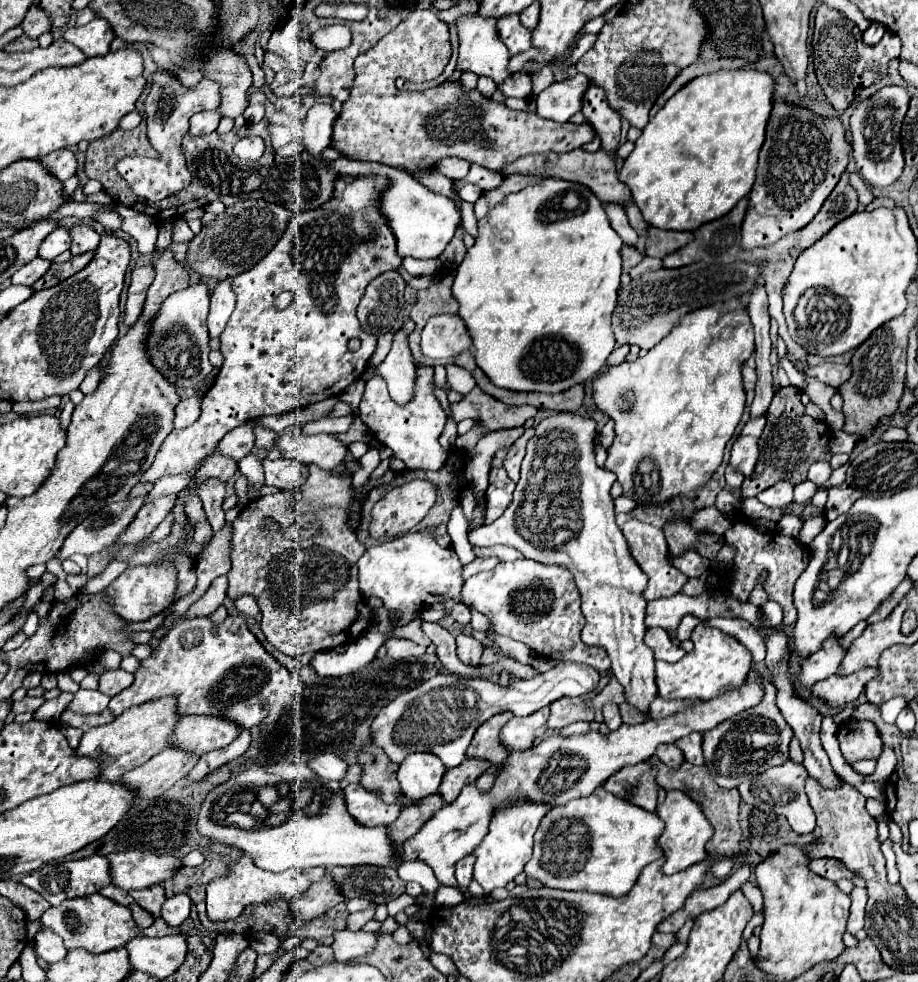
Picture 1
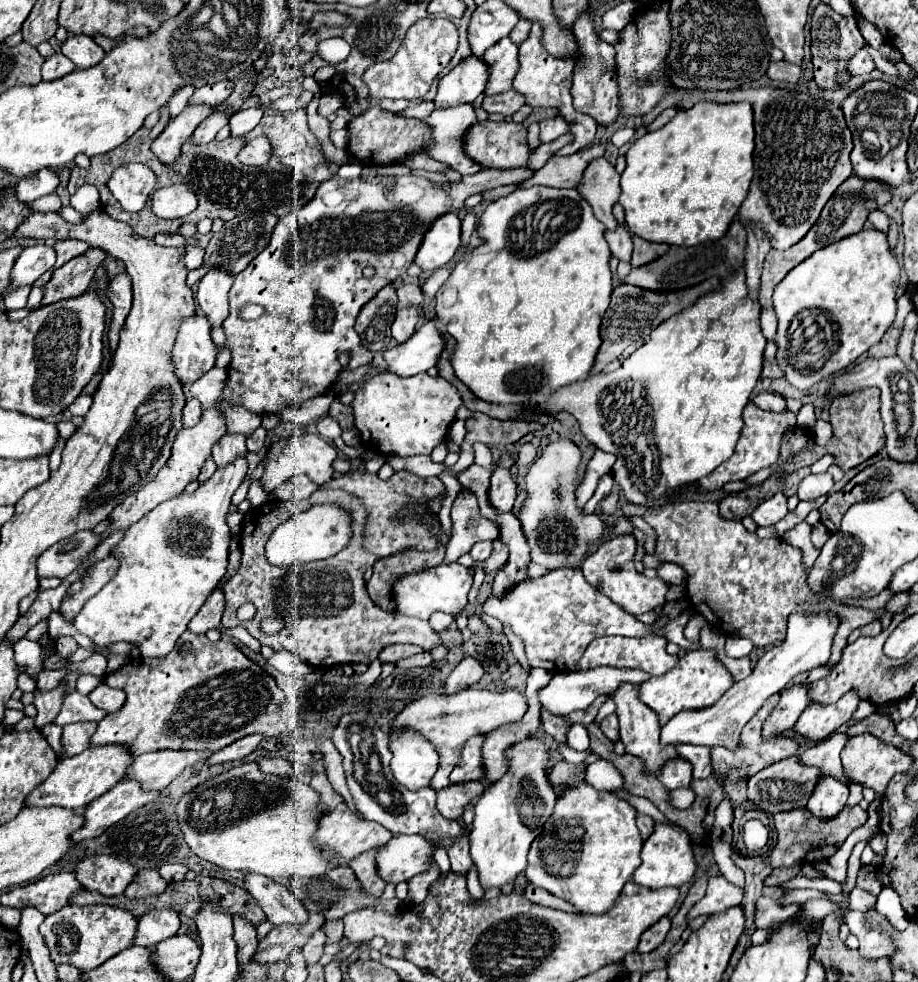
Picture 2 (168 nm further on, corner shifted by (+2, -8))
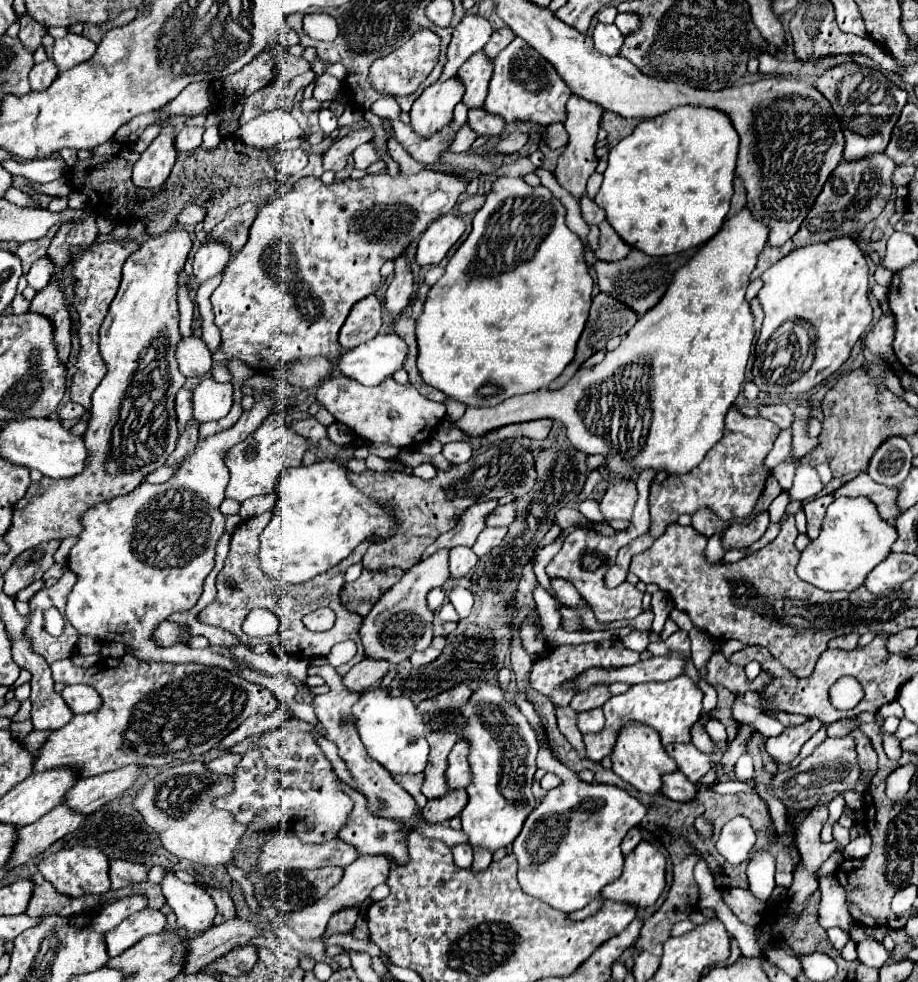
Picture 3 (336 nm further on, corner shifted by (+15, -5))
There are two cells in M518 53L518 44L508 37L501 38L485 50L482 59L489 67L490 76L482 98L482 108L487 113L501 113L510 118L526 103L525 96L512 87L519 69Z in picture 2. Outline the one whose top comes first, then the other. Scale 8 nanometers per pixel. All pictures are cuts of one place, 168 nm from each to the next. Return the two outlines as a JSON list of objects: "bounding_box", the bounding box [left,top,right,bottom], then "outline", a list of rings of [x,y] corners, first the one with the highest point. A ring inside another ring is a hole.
[{"bounding_box":[482,37,519,95],"outline":[[[508,37],[501,38],[485,50],[482,59],[486,62],[486,67],[489,67],[490,76],[484,95],[498,95],[511,89],[519,69],[518,53],[518,44]]]},{"bounding_box":[482,87,526,118],"outline":[[[513,87],[498,95],[484,95],[482,99],[482,108],[487,113],[501,113],[506,118],[510,118],[526,103],[525,96],[514,91]]]}]

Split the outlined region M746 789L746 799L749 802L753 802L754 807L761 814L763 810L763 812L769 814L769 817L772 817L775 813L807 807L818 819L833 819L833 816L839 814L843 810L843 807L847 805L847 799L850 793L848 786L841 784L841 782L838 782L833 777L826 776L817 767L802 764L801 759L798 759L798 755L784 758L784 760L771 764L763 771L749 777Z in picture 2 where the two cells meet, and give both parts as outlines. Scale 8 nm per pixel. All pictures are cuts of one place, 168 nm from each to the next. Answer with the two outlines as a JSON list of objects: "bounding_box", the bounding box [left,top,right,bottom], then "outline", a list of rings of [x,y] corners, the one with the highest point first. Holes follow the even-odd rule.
[{"bounding_box":[746,755,822,817],"outline":[[[798,755],[784,758],[775,764],[771,764],[761,772],[749,777],[747,782],[746,799],[753,802],[754,807],[762,814],[767,812],[769,817],[775,813],[784,812],[792,809],[806,808],[807,801],[813,793],[817,777],[822,772],[817,767],[802,764]]]},{"bounding_box":[806,773,849,819],"outline":[[[825,773],[817,777],[806,807],[818,819],[833,819],[847,805],[849,788]]]}]

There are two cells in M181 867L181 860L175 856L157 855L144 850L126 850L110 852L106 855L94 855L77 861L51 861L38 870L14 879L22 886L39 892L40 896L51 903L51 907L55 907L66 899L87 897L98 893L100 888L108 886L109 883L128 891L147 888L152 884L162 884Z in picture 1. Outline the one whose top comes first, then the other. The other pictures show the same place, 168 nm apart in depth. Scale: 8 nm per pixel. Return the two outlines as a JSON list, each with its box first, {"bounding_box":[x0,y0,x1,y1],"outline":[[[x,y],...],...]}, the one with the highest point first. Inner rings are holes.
[{"bounding_box":[105,850,182,890],"outline":[[[144,850],[110,852],[105,855],[110,864],[111,883],[125,890],[139,890],[162,884],[182,867],[175,856],[157,855]]]},{"bounding_box":[14,855,111,907],"outline":[[[94,855],[77,861],[51,861],[38,870],[14,879],[22,886],[39,892],[40,896],[51,903],[51,907],[55,907],[66,899],[87,897],[90,894],[98,893],[100,888],[108,886],[111,883],[110,876],[108,876],[109,868],[110,864],[105,859],[105,855]]]}]

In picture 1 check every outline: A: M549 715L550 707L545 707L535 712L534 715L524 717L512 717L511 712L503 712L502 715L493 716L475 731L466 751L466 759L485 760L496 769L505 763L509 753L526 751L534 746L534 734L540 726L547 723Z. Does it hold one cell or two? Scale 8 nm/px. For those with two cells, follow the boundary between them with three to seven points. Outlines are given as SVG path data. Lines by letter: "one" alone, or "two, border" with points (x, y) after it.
A: two, border (512, 717), (498, 731), (499, 742), (510, 752)

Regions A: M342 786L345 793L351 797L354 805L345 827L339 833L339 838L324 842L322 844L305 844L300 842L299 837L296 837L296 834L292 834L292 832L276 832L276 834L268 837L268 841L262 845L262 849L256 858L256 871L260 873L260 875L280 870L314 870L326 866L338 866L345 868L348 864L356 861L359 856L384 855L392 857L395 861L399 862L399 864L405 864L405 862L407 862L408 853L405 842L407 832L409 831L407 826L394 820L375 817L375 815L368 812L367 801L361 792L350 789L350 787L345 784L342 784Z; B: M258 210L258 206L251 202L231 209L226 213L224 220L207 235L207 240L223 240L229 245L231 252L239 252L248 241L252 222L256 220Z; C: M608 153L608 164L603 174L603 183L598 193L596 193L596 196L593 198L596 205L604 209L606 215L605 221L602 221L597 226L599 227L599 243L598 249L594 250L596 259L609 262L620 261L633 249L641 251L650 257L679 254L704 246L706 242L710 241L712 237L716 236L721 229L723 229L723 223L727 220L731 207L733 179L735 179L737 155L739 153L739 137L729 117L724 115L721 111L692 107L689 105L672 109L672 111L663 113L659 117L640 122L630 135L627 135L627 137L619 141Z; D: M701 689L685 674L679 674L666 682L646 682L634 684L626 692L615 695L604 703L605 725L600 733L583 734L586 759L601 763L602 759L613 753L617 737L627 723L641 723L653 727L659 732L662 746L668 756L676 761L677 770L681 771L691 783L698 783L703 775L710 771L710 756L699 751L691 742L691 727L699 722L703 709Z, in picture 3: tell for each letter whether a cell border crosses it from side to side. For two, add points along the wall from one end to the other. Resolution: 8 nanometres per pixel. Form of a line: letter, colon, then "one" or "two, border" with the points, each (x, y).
A: two, border (338, 838), (349, 844), (359, 855)
B: one
C: two, border (605, 221), (622, 240), (633, 248)
D: two, border (691, 742), (674, 741), (664, 747)

